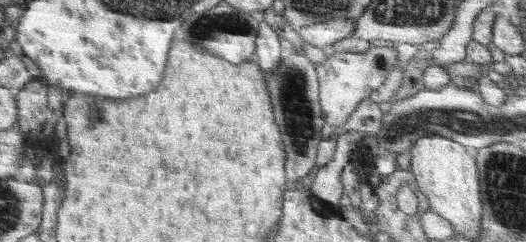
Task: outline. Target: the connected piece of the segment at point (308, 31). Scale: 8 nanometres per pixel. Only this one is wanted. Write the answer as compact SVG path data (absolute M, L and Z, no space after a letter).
M332 19L327 23L311 24L297 30L300 39L319 49L329 49L332 44L350 37L355 29L357 19Z

